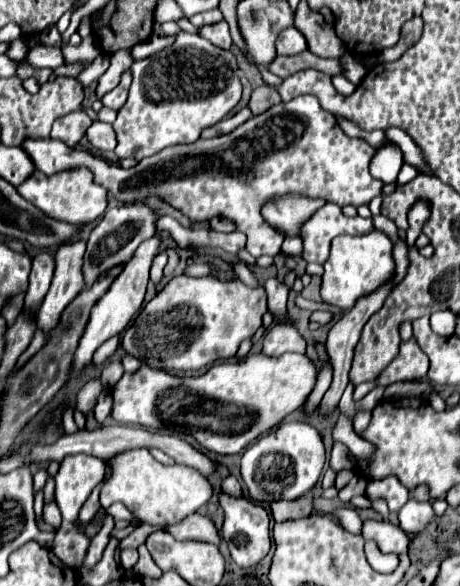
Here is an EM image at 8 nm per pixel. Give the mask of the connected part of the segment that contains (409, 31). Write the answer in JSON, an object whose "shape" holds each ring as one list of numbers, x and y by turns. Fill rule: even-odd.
{"shape":[[421,18,409,20,409,22,403,26,403,30,401,30,399,42,397,42,393,48,387,48,387,50,383,50,383,52,379,54,381,62,383,62,383,54,385,54,385,62,397,60,411,44,415,44,415,40,421,38,421,32,423,32,423,20,421,20]]}

